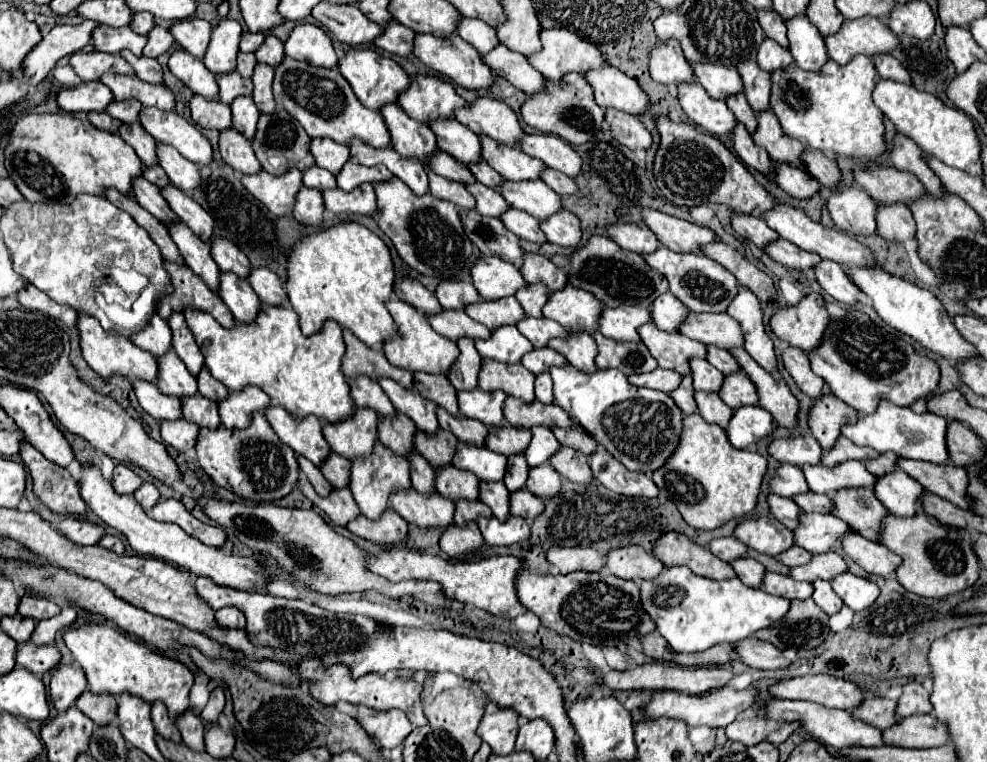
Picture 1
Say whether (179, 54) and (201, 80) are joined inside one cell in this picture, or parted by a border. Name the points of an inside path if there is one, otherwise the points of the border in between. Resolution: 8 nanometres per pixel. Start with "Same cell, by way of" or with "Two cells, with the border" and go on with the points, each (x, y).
Same cell, by way of (193, 67)

